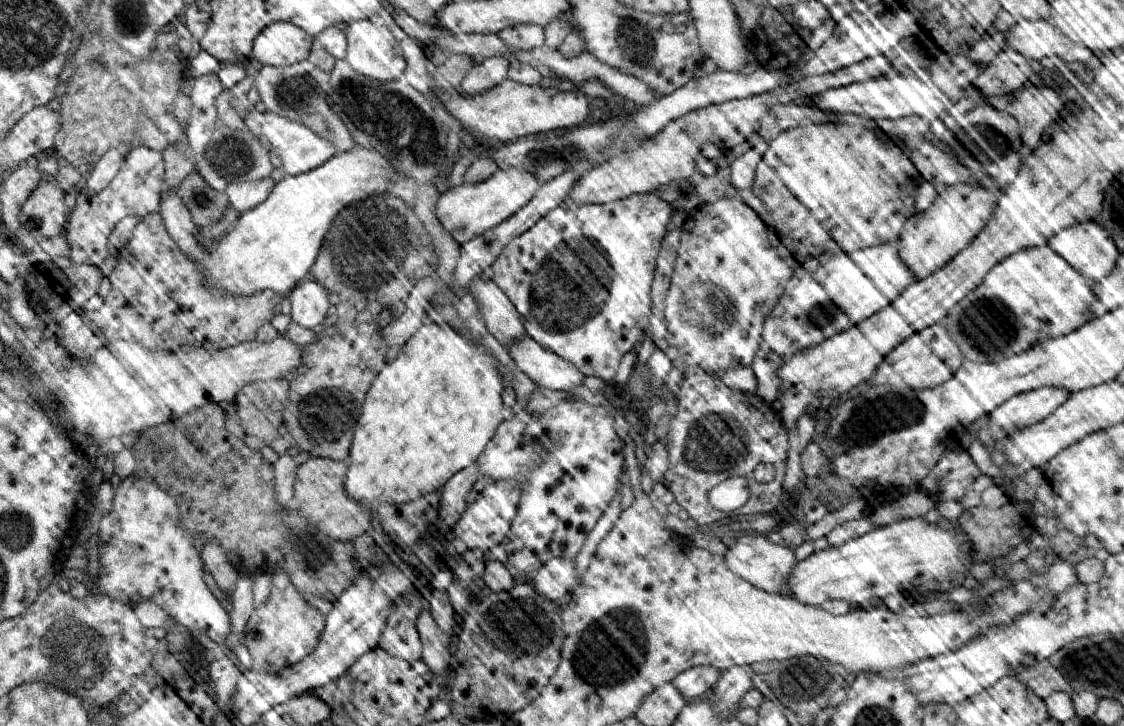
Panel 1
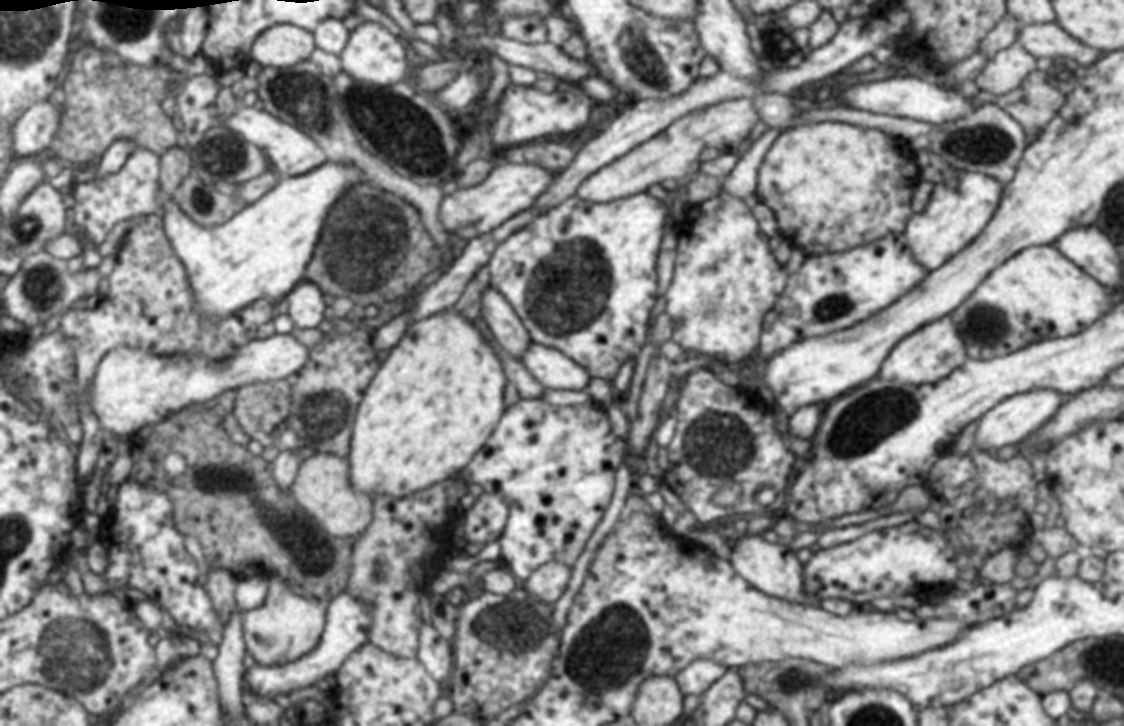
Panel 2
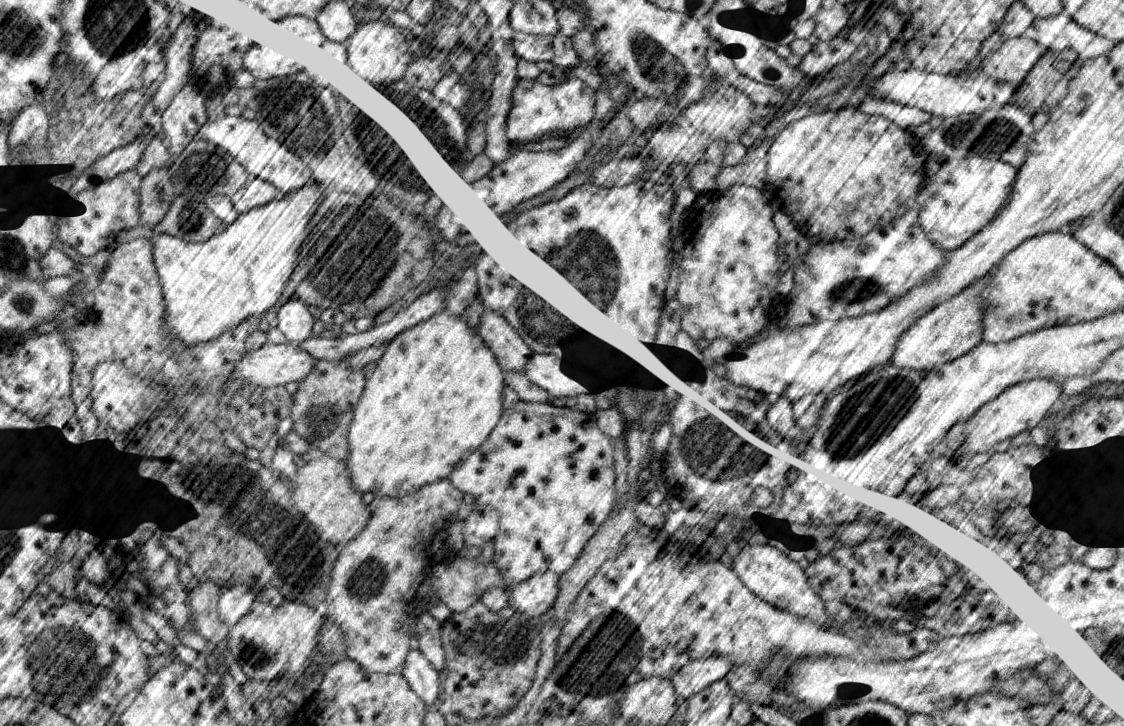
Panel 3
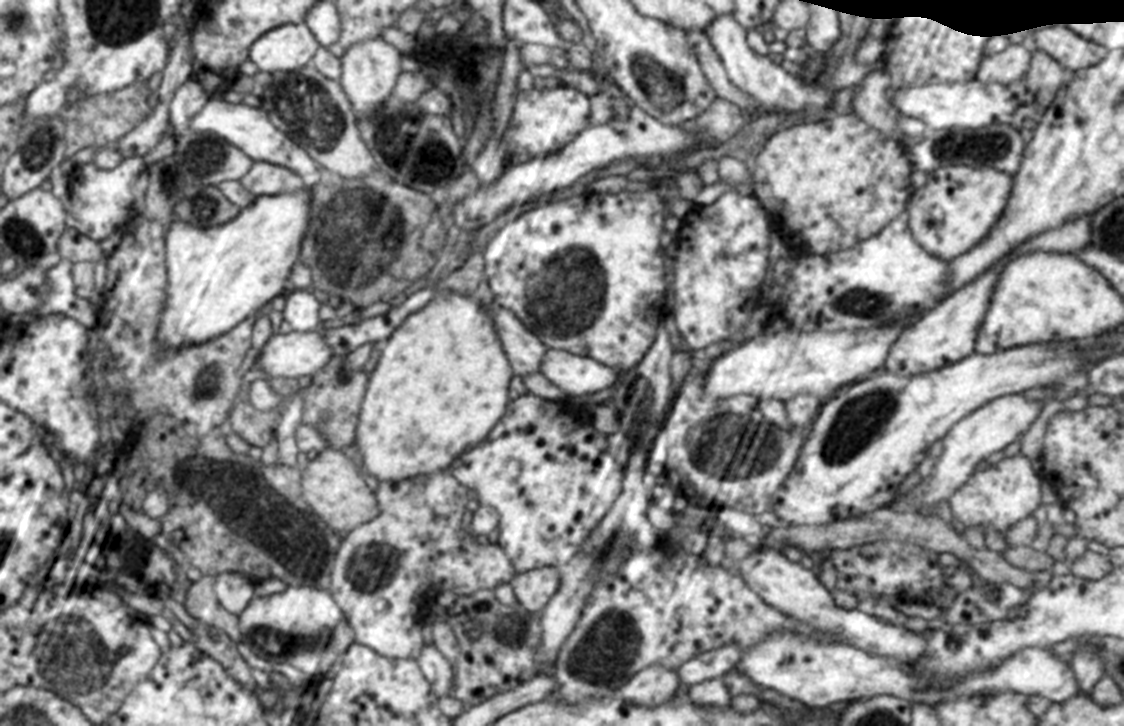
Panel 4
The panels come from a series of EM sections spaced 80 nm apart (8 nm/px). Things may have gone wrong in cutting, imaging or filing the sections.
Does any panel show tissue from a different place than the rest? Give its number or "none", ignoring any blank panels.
none

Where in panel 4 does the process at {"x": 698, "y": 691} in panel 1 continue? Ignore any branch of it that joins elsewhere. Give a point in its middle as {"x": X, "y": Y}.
{"x": 716, "y": 664}

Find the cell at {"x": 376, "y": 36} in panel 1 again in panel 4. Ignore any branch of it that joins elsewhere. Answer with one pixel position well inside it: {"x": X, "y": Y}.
{"x": 371, "y": 69}

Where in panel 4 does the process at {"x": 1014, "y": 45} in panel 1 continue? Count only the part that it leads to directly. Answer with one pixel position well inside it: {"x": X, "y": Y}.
{"x": 1072, "y": 53}

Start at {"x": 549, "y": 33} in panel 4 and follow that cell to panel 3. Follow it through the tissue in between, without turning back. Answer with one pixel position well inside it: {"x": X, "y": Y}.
{"x": 529, "y": 14}

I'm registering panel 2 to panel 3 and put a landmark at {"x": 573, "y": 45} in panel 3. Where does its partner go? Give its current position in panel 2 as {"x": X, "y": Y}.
{"x": 567, "y": 53}

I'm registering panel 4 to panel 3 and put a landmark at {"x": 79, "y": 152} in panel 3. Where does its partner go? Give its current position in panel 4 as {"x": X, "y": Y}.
{"x": 90, "y": 137}

